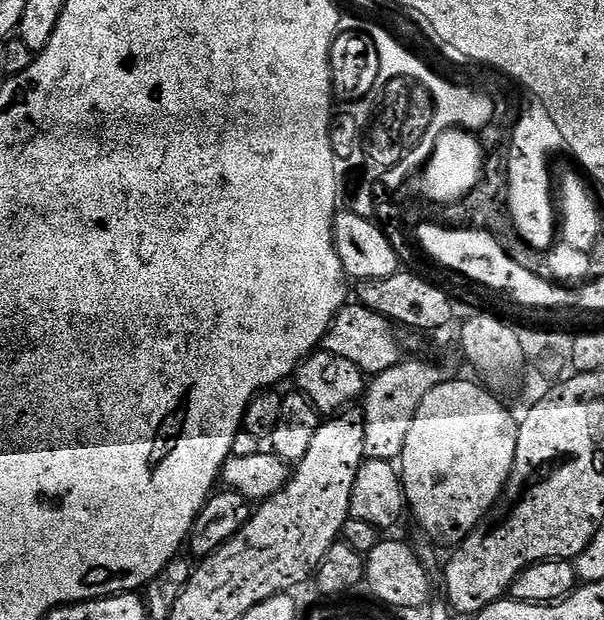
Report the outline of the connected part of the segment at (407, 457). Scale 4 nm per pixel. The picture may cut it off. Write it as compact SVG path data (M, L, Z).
M446 379L434 387L434 391L422 399L422 407L418 407L414 423L410 423L406 447L398 458L400 476L404 478L407 512L420 524L426 536L433 537L428 539L433 542L445 541L449 547L463 541L469 531L492 512L504 486L508 484L514 451L518 447L517 418L512 418L511 411L496 398L499 396L495 392L480 385L472 381Z

